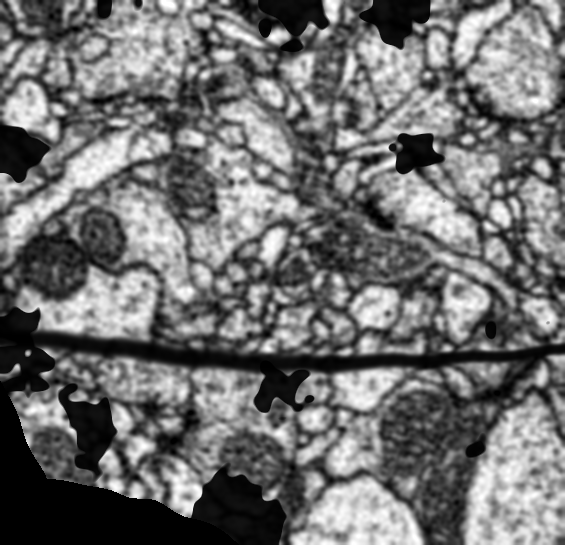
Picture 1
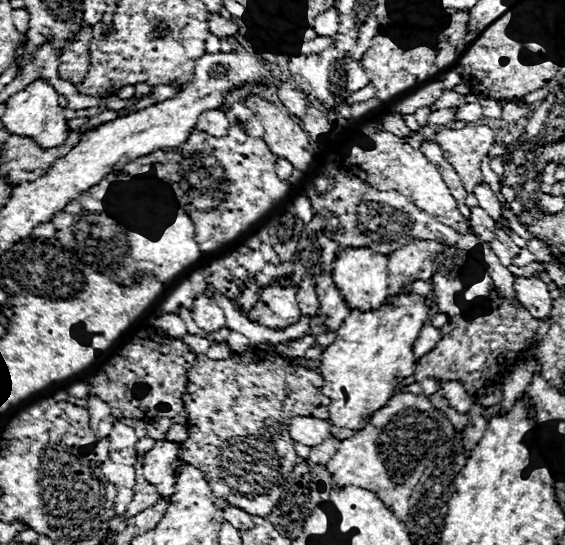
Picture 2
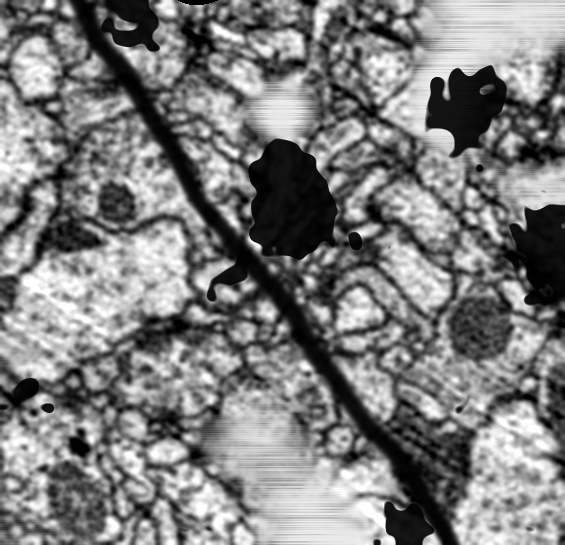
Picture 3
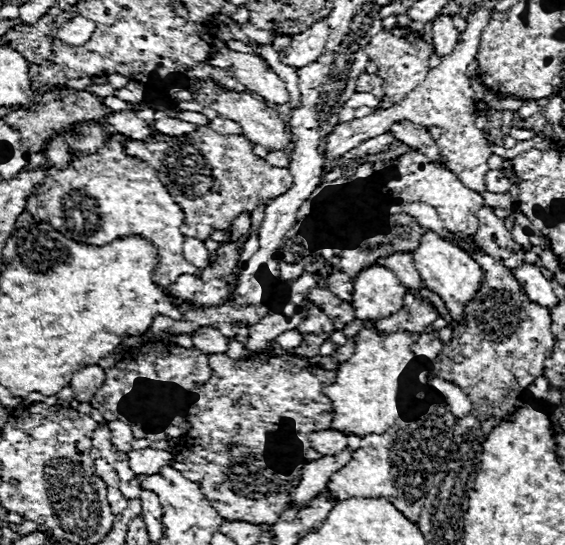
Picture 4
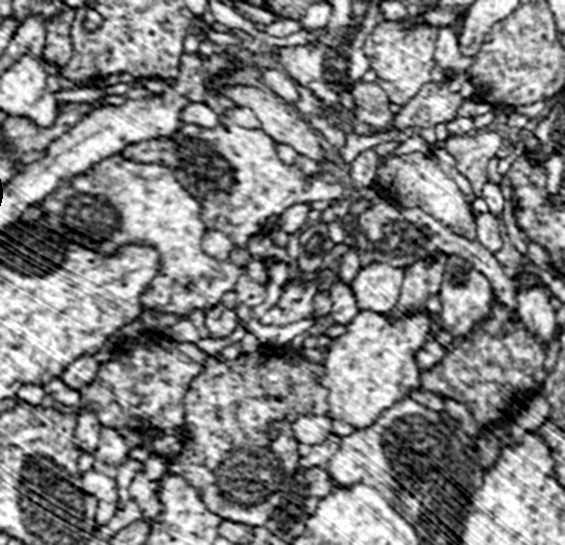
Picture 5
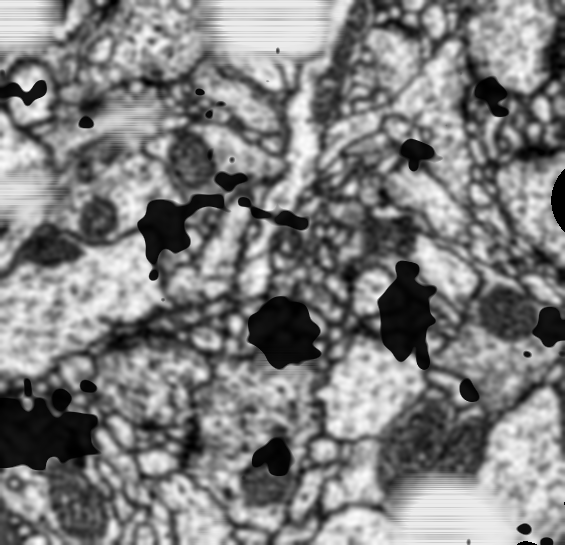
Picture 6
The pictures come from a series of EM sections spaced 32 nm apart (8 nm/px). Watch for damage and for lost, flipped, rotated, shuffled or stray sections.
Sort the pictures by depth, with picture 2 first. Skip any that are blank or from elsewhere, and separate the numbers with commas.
2, 5, 1, 4, 6, 3

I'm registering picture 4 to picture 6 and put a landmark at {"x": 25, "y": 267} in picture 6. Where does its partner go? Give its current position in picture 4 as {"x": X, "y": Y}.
{"x": 18, "y": 268}

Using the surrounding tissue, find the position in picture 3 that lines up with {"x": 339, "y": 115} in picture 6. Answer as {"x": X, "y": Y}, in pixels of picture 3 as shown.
{"x": 322, "y": 124}

